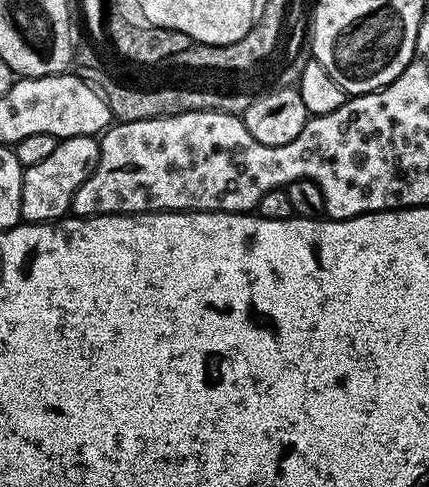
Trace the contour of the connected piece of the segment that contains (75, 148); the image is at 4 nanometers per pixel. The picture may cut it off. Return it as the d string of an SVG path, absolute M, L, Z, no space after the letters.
M75 136L58 141L55 152L39 164L24 167L21 176L21 216L25 222L56 222L70 213L77 189L87 180L99 160L101 143L93 136Z

